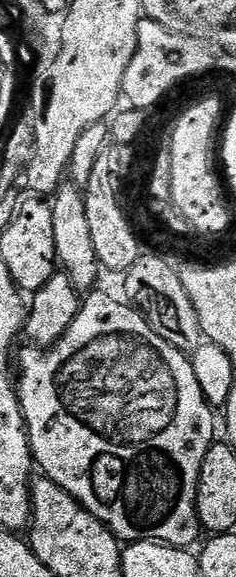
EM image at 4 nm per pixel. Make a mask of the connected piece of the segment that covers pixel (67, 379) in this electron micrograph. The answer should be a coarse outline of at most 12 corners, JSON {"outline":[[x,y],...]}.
{"outline":[[89,293],[19,355],[35,465],[121,543],[195,547],[192,359]]}

